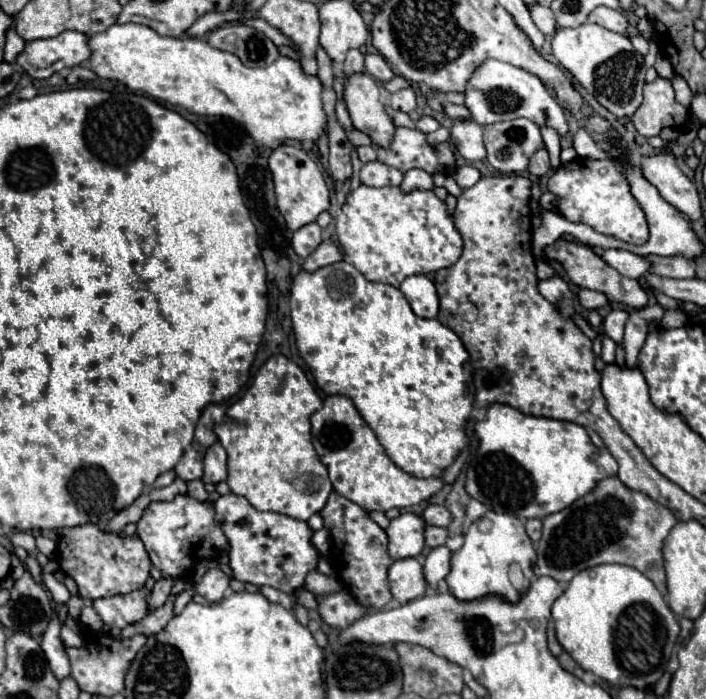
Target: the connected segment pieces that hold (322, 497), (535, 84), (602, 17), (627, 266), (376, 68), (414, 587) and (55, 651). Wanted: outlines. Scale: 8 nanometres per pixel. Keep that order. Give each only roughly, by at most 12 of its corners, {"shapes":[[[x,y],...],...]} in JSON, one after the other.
{"shapes":[[[285,355],[215,435],[227,485],[307,521],[333,487],[311,445],[321,397]],[[489,59],[467,83],[479,125],[525,117],[563,137],[567,117],[537,75]],[[597,7],[587,21],[625,33],[629,21],[621,11]],[[605,249],[603,261],[623,277],[647,273],[645,257]],[[379,53],[365,55],[365,71],[377,81],[393,77]],[[417,559],[389,567],[393,597],[403,605],[425,595]],[[53,612],[41,647],[53,675],[69,677],[69,659],[59,641],[61,625]]]}

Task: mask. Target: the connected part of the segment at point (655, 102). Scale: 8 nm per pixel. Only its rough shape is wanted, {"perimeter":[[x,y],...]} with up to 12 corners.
{"perimeter":[[671,81],[645,85],[631,117],[643,137],[687,123],[687,107],[675,101]]}

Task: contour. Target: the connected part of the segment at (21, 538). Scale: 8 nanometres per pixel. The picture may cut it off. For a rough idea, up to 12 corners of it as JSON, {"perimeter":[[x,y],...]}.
{"perimeter":[[31,533],[11,537],[13,547],[23,547],[33,557],[39,553]]}

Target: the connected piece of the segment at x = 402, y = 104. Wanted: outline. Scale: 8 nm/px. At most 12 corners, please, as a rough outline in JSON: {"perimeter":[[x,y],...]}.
{"perimeter":[[411,87],[391,95],[393,109],[409,113],[417,107]]}

